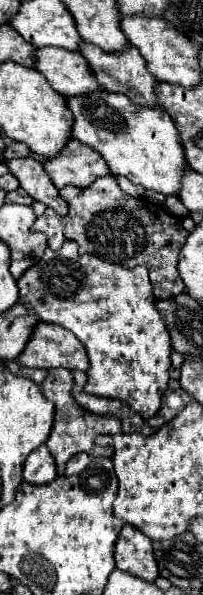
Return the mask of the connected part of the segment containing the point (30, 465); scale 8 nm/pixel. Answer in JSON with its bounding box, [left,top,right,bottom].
[23,446,57,484]

